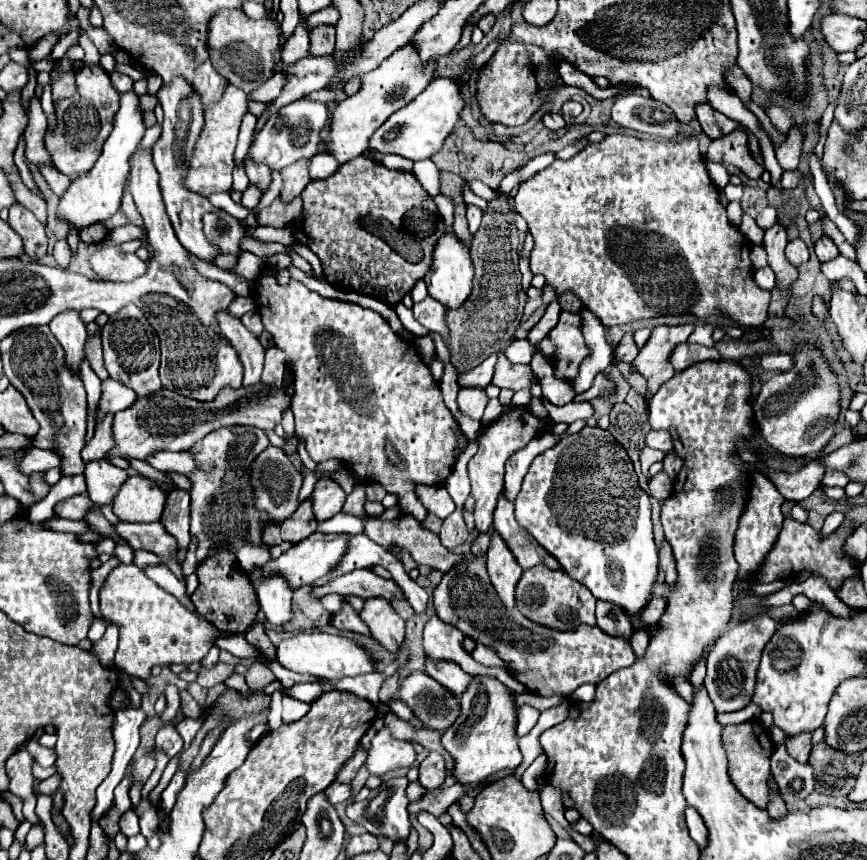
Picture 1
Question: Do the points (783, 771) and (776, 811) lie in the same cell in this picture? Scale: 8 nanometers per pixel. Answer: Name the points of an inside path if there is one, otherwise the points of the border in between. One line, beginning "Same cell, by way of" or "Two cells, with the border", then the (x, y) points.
Two cells, with the border (772, 780), (775, 782), (775, 784), (777, 784), (779, 796), (782, 798), (782, 801), (784, 801), (784, 803), (787, 806)

